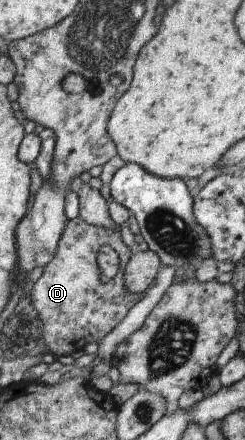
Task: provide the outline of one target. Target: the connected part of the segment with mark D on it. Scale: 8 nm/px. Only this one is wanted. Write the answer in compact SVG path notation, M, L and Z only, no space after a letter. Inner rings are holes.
M81 218L66 220L64 230L61 232L54 256L43 266L40 277L32 283L30 289L30 302L42 323L42 335L45 341L47 352L57 357L58 355L73 355L75 351L83 350L87 343L98 344L103 336L107 335L123 317L129 308L139 301L141 294L129 294L125 291L123 281L124 267L130 256L129 247L121 241L119 229L100 228L90 226ZM103 244L111 246L118 259L118 268L112 278L101 279L96 255Z

